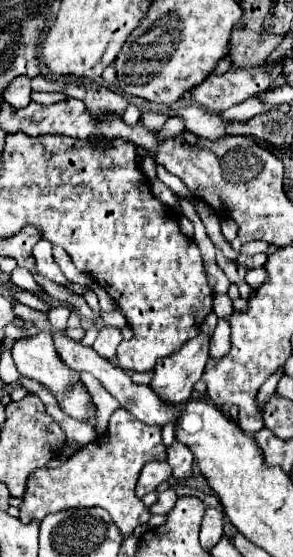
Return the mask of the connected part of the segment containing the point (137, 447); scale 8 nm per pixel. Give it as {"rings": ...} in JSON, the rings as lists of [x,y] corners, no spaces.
{"rings":[[[115,409],[109,419],[105,437],[85,445],[79,453],[73,453],[67,463],[57,469],[37,469],[27,481],[25,501],[19,507],[23,521],[41,521],[47,513],[55,513],[69,507],[103,507],[111,513],[113,521],[119,523],[123,535],[129,535],[135,525],[147,525],[151,511],[135,497],[137,475],[147,461],[165,459],[165,445],[161,441],[161,429],[143,425],[127,409]]]}

